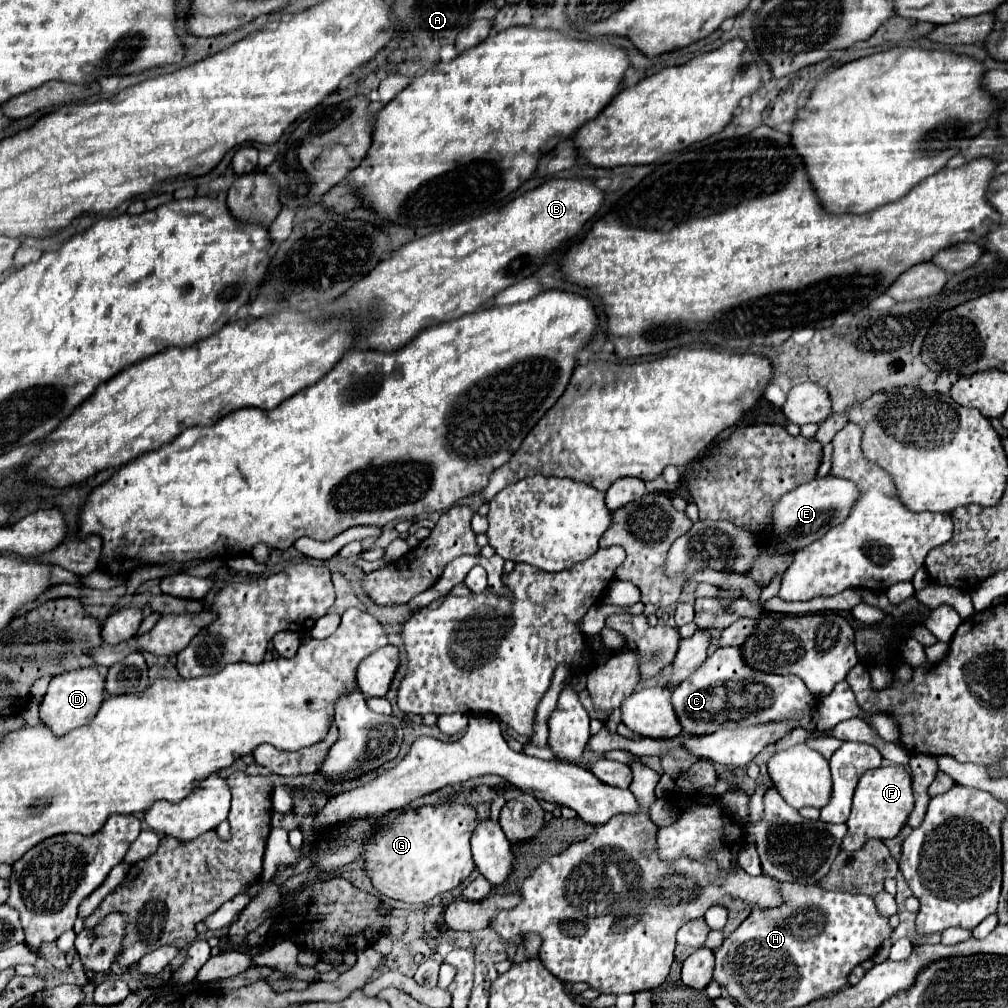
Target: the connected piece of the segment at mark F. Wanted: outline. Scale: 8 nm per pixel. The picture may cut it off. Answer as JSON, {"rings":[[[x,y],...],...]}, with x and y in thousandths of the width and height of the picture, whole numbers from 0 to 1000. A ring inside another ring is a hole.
{"rings":[[[883,759],[883,761],[871,761],[867,765],[861,765],[855,769],[847,795],[845,805],[839,814],[841,826],[835,834],[837,844],[849,844],[853,842],[861,832],[885,832],[891,828],[891,824],[899,818],[901,809],[907,803],[907,789],[905,789],[905,775],[897,761]]]}

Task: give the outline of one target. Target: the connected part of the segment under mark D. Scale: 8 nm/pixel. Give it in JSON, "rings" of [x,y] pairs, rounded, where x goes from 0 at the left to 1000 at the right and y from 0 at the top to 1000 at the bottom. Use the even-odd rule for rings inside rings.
{"rings":[[[83,662],[69,668],[62,668],[50,676],[48,688],[40,697],[40,717],[50,721],[56,731],[63,731],[63,727],[79,719],[87,719],[97,707],[101,695],[103,695],[103,672],[99,670],[97,662]]]}

